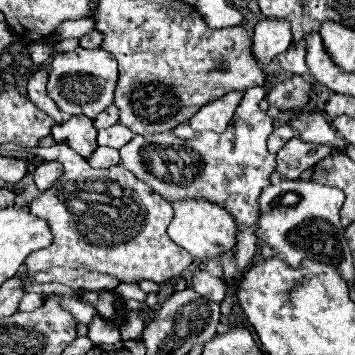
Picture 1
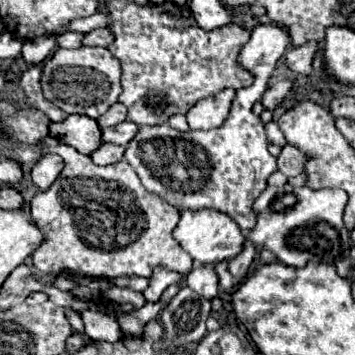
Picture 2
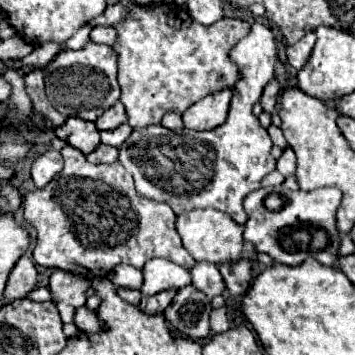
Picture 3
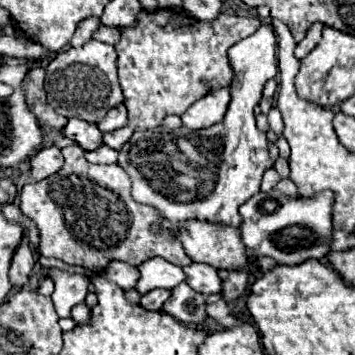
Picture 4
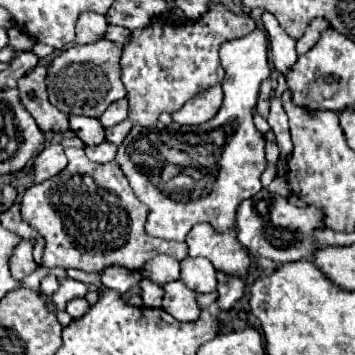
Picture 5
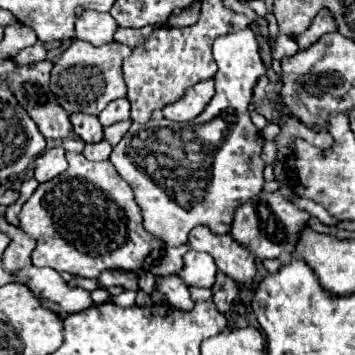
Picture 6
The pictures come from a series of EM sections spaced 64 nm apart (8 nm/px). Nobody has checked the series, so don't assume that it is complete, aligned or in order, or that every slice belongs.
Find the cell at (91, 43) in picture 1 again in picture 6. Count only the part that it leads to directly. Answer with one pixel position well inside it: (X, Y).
(133, 38)

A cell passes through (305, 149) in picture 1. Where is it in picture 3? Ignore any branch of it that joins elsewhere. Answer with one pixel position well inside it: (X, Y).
(287, 165)

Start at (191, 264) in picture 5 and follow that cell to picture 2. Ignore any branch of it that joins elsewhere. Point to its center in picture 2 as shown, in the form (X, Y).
(202, 279)

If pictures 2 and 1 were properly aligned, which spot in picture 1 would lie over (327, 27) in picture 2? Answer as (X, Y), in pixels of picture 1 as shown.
(320, 26)

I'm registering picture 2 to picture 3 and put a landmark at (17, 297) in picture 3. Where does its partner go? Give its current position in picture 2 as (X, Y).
(17, 295)

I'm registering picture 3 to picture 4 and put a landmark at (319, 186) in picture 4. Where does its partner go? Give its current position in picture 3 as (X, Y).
(320, 186)

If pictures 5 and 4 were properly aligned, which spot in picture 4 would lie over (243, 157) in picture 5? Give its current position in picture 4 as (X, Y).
(243, 159)

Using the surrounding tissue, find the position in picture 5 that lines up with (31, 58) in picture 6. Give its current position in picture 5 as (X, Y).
(32, 60)

